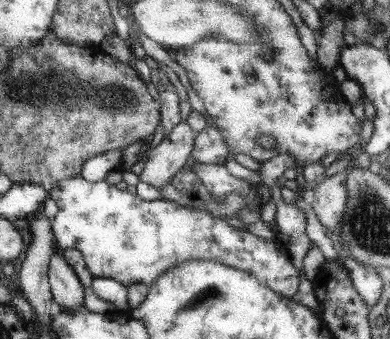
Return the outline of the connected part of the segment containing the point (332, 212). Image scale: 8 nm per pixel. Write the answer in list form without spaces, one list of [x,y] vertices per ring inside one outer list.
[[[346,171],[337,172],[313,186],[307,200],[321,226],[339,232],[339,224],[345,212],[348,193],[345,189]]]

